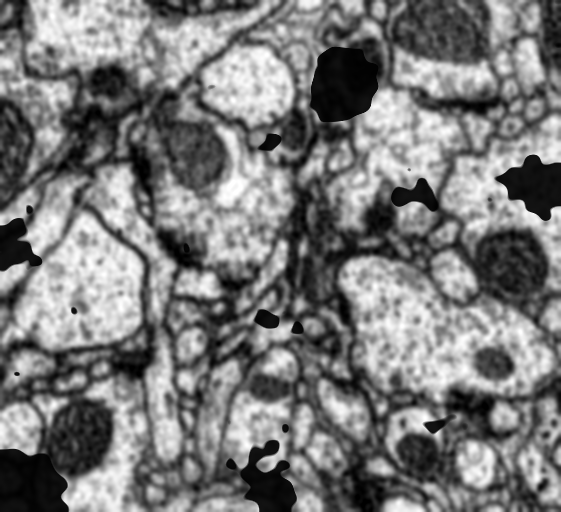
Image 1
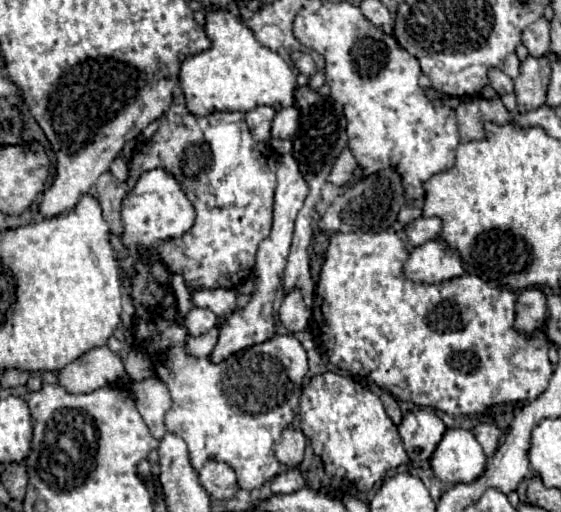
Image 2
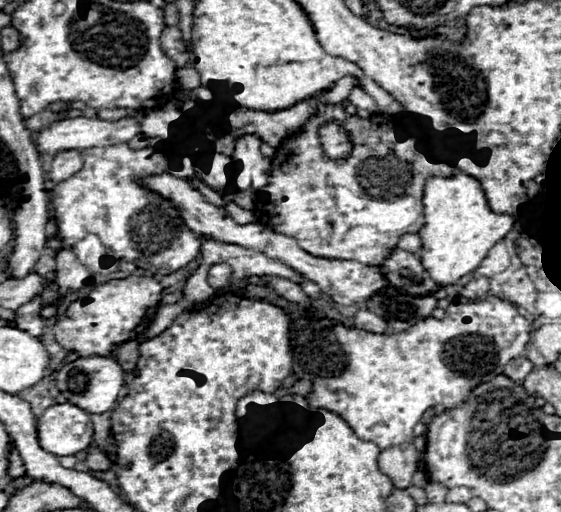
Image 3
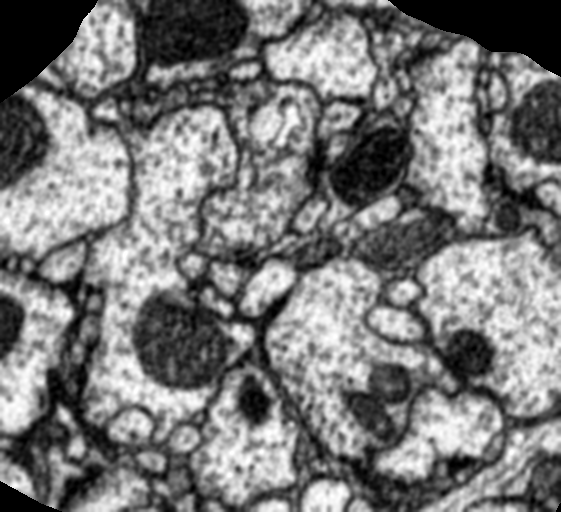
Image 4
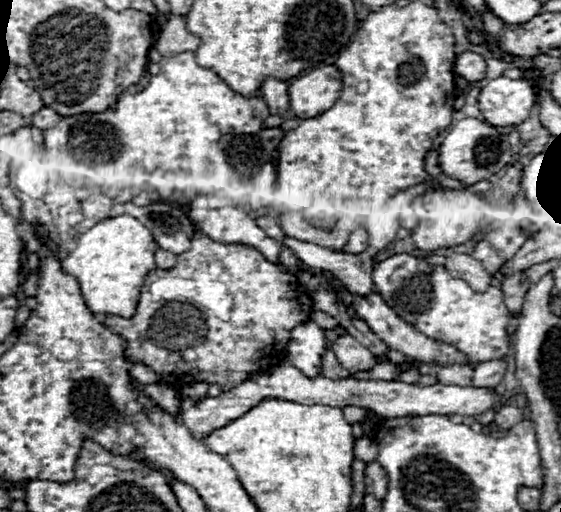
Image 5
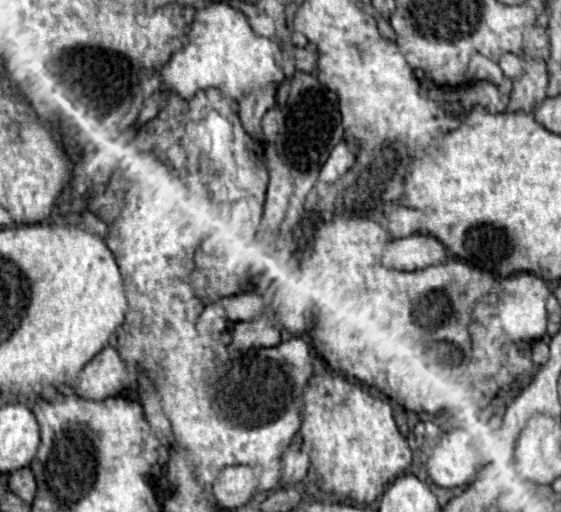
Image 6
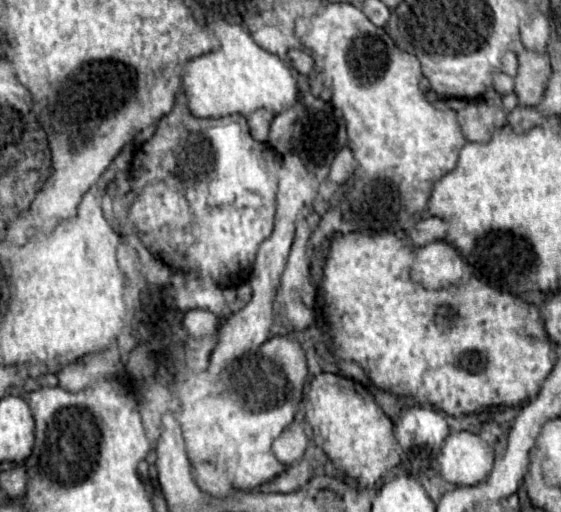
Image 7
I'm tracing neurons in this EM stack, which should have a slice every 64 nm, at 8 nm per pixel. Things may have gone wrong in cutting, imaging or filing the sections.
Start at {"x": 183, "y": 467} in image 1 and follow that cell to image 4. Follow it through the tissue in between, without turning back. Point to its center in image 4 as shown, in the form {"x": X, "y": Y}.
{"x": 132, "y": 427}

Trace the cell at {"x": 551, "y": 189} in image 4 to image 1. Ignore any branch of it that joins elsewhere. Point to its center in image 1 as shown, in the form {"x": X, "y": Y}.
{"x": 510, "y": 91}

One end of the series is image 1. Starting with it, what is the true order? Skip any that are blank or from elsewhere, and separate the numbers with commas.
1, 5, 3, 7, 2, 6, 4

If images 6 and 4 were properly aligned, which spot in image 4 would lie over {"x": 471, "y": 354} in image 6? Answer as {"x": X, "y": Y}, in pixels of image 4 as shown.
{"x": 404, "y": 444}

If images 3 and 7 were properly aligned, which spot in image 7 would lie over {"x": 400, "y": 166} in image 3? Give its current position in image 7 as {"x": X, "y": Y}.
{"x": 183, "y": 143}

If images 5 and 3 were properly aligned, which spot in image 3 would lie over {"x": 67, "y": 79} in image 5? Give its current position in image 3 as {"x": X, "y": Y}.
{"x": 502, "y": 411}

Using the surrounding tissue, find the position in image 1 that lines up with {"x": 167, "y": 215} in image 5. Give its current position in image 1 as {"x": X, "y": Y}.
{"x": 301, "y": 129}

